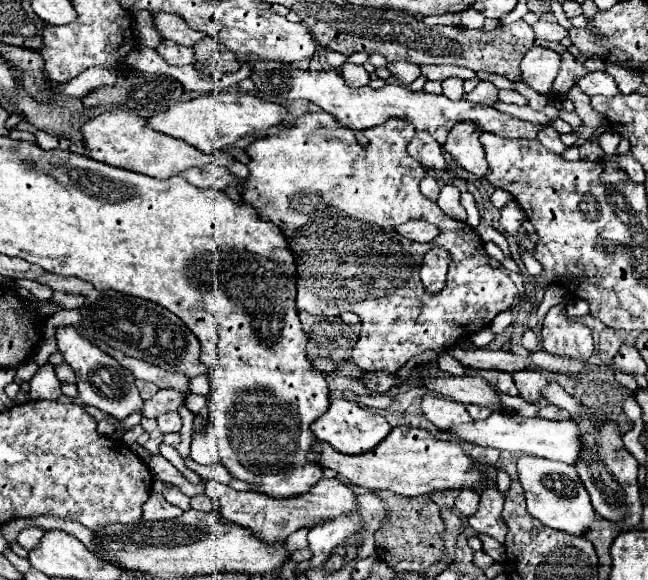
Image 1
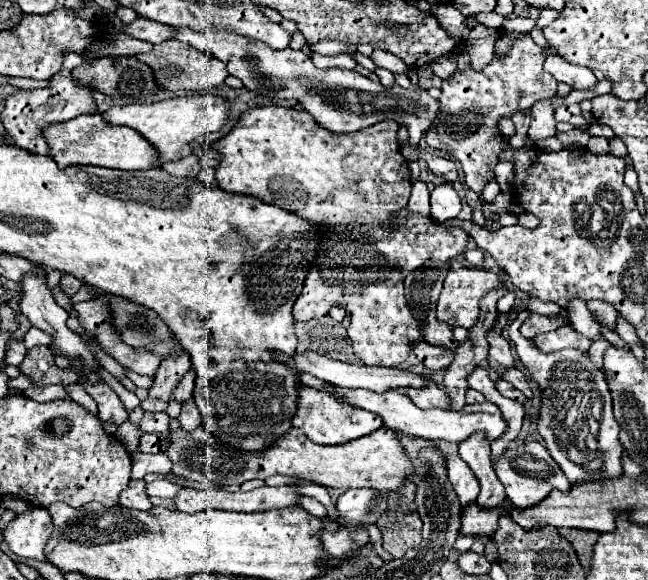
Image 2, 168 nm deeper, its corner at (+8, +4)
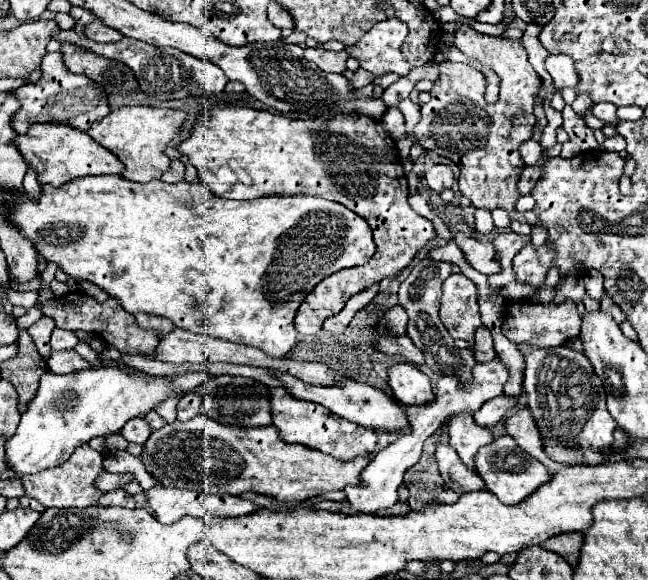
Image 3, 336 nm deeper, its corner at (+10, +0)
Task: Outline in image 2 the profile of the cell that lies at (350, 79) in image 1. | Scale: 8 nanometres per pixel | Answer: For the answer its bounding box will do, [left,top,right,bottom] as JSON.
[310,54,356,70]

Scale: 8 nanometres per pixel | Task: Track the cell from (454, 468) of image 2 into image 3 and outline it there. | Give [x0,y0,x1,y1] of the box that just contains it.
[436,444,486,496]

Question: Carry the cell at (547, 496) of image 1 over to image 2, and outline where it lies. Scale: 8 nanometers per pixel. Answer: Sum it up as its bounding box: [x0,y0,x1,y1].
[494,442,572,508]

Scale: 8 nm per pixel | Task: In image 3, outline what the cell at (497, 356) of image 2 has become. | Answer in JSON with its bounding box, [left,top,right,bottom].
[474,326,498,364]

